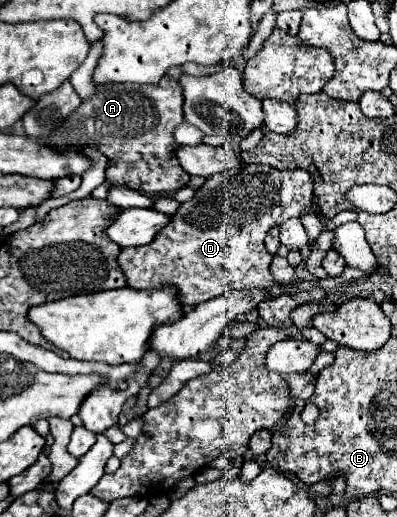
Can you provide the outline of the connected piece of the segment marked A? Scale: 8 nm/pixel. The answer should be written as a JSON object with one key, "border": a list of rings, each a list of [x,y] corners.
{"border":[[[165,76],[155,86],[99,84],[97,92],[83,100],[65,120],[67,124],[41,138],[41,144],[49,144],[55,150],[97,148],[109,160],[105,180],[115,186],[141,192],[177,192],[191,180],[175,156],[179,144],[173,138],[173,130],[183,122],[183,86],[179,78]]]}

